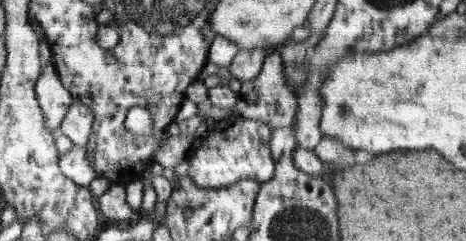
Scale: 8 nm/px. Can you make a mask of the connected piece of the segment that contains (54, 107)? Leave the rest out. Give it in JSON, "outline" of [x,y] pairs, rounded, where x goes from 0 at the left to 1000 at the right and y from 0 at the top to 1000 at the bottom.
{"outline":[[[112,249],[92,278],[90,315],[82,328],[79,407],[99,485],[99,527],[112,552],[127,552],[161,411],[131,336],[122,274]]]}

